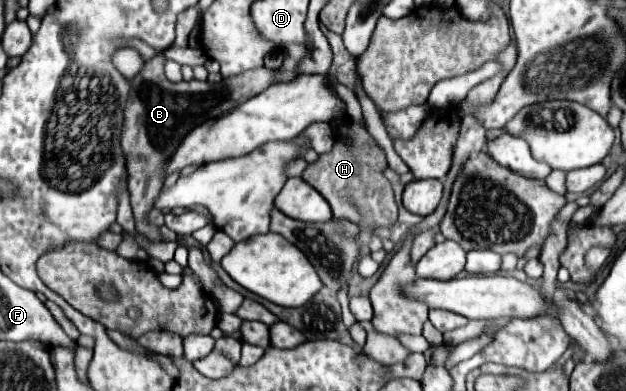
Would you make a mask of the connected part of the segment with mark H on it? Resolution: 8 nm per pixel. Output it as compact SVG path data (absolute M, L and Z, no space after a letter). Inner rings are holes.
M351 123L349 139L349 145L337 141L333 151L321 155L317 163L309 165L301 177L327 199L335 217L349 219L361 229L367 227L371 231L391 227L397 221L397 203L393 199L391 183L383 175L383 169L387 169L385 153L363 125Z

